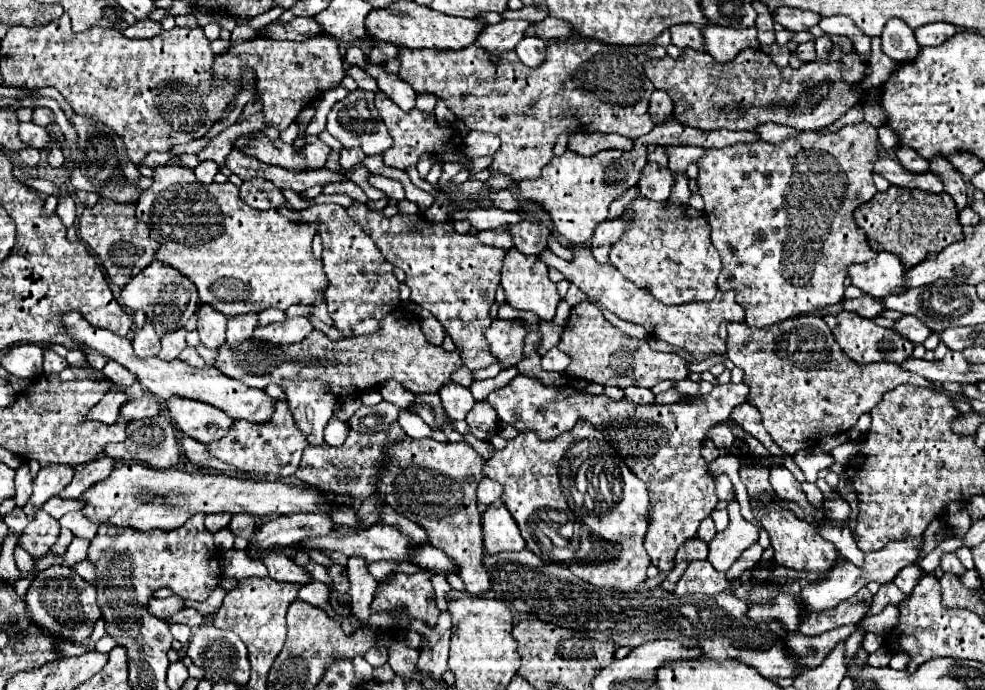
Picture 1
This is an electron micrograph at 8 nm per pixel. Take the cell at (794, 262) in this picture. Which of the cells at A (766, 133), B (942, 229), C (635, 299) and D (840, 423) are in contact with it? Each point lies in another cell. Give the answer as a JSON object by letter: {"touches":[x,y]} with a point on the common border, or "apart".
{"A":{"touches":[779,141]},"B":{"touches":[861,227]},"C":{"touches":[736,301]},"D":{"touches":[792,317]}}

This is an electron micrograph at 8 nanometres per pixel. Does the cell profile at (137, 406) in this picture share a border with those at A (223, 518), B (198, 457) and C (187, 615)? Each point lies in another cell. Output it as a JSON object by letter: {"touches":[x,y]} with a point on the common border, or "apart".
{"A":"apart","B":"apart","C":"apart"}

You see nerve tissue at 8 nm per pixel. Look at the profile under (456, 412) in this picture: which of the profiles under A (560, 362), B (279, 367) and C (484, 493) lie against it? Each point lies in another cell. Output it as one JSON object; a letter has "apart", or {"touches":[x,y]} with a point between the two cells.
{"A":"apart","B":{"touches":[443,385]},"C":"apart"}

